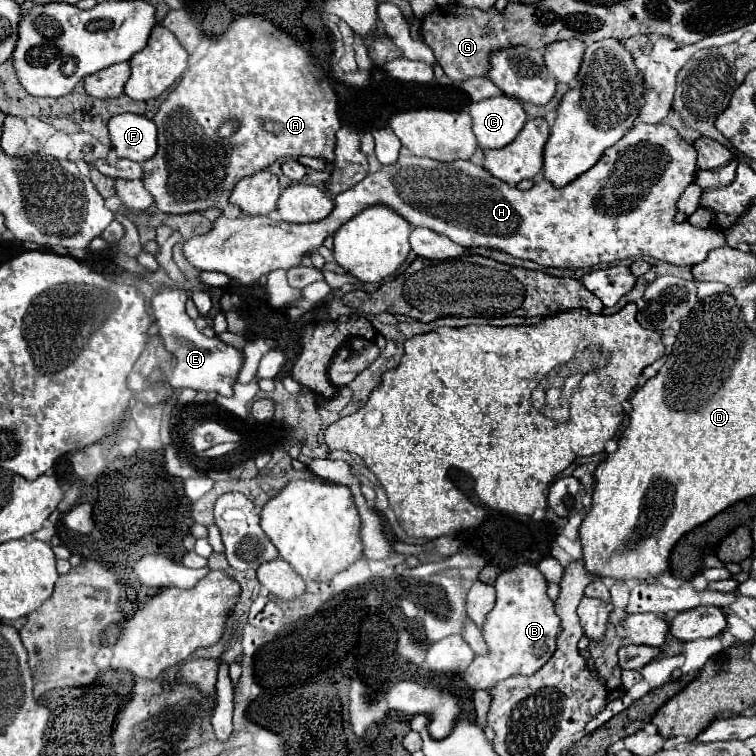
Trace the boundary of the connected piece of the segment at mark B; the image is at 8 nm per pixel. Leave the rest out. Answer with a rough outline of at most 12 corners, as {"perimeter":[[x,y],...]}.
{"perimeter":[[535,566],[495,580],[489,654],[461,674],[487,690],[535,674],[561,620]]}

